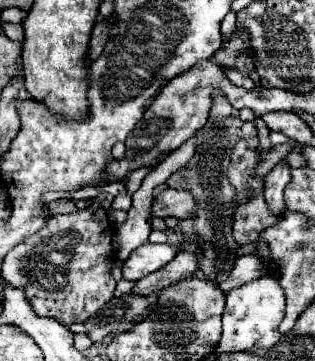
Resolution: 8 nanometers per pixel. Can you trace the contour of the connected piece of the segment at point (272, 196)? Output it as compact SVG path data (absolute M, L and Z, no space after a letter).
M279 164L279 166L275 166L275 168L265 176L263 194L265 194L265 202L267 202L269 212L275 214L275 216L283 216L283 212L287 210L287 208L285 208L283 190L285 190L285 186L287 186L289 180L291 180L289 170L291 170L289 166Z

